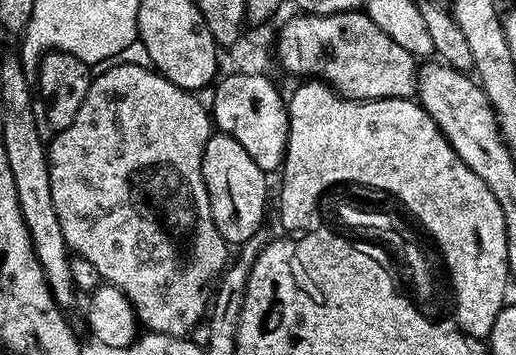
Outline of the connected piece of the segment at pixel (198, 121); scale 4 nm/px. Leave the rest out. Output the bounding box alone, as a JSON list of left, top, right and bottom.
[47,66,229,335]

